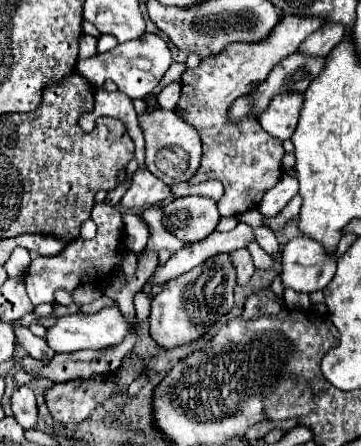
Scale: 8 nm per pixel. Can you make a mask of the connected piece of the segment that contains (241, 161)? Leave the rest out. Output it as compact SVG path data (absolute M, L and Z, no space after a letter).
M282 16L280 24L272 30L266 42L228 46L220 56L208 58L206 62L200 62L196 70L186 70L182 74L180 108L174 108L174 112L192 124L202 140L202 162L188 184L200 184L210 178L220 180L224 184L224 196L218 200L218 210L222 216L240 216L246 210L258 208L262 196L278 184L282 176L280 162L284 156L282 142L264 132L256 118L244 118L238 126L226 122L226 110L230 110L230 102L254 90L258 82L264 82L274 64L294 54L300 42L320 26L322 22L316 18Z

